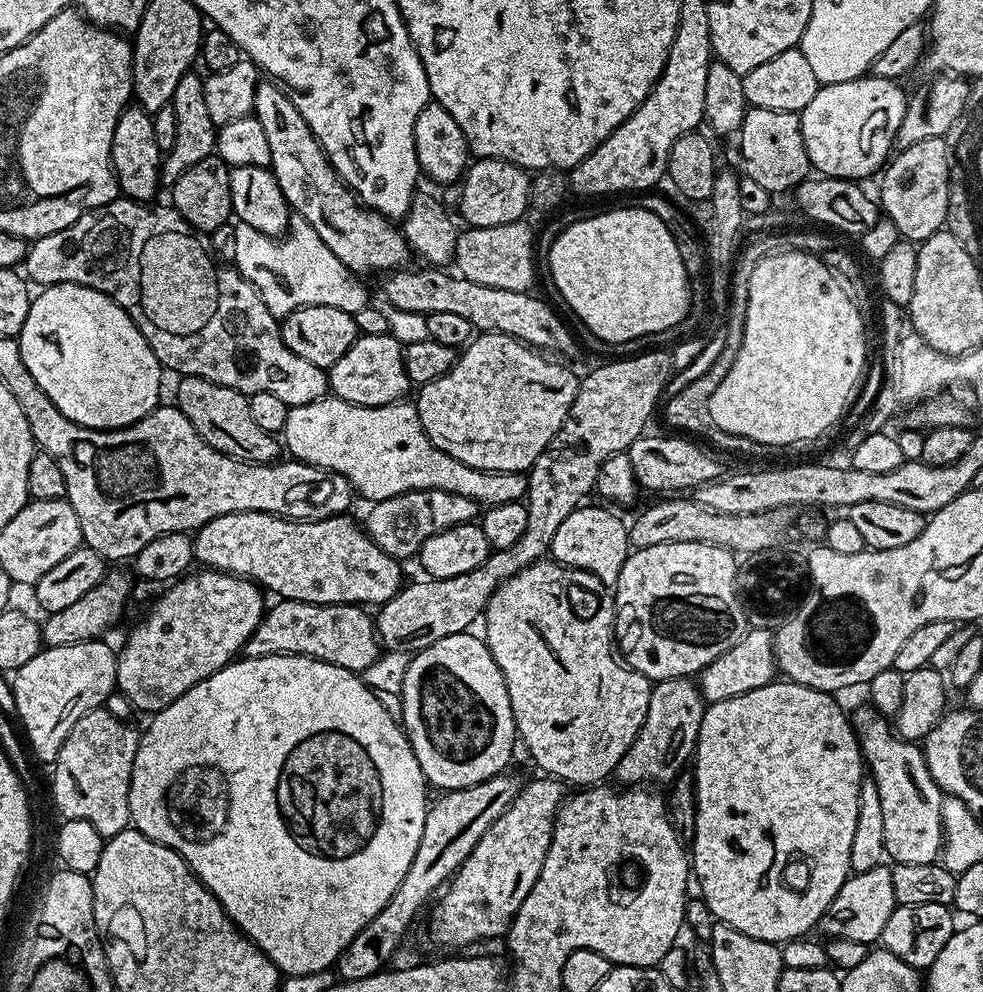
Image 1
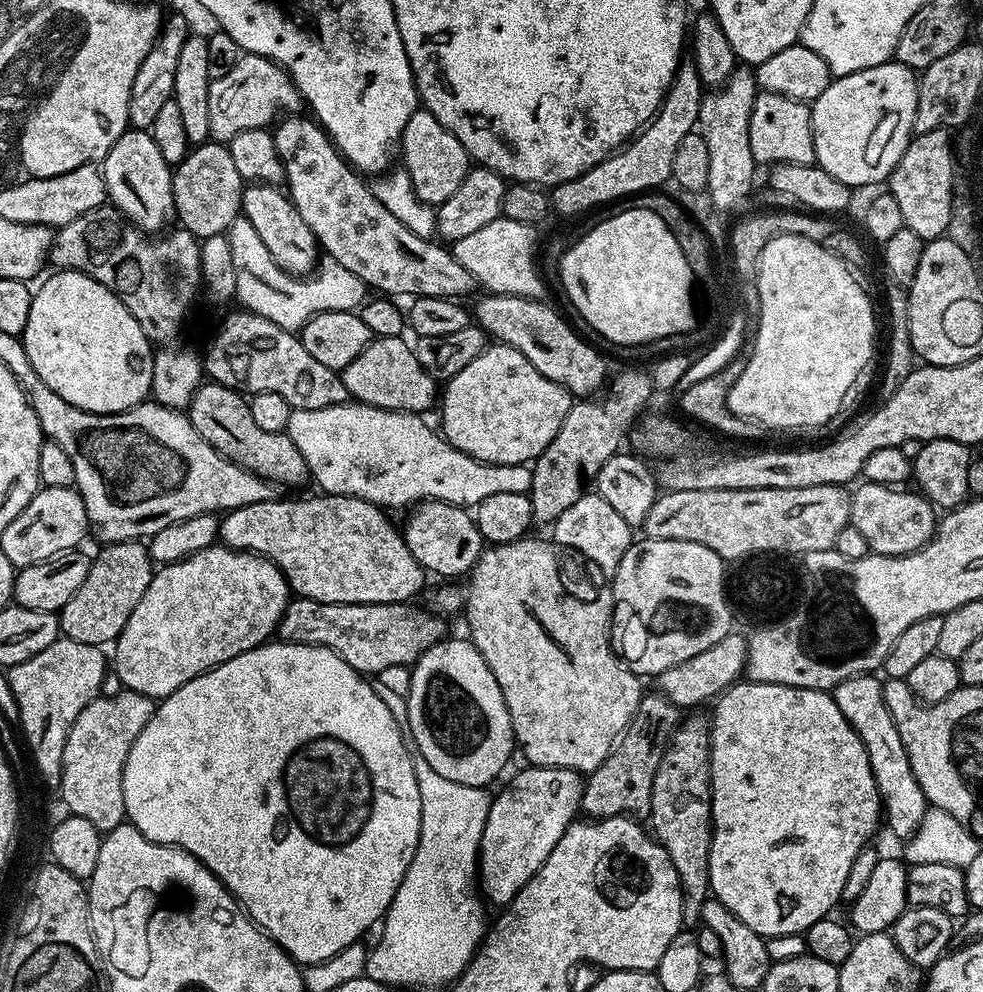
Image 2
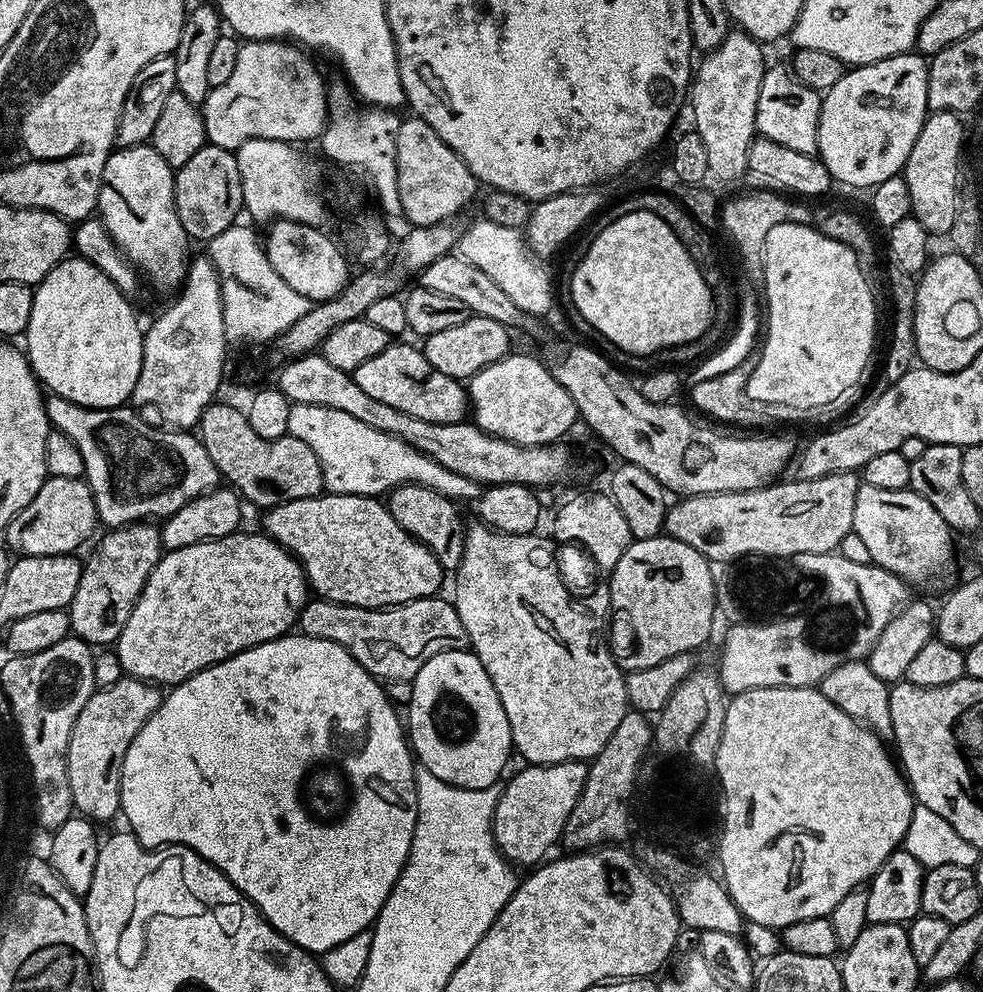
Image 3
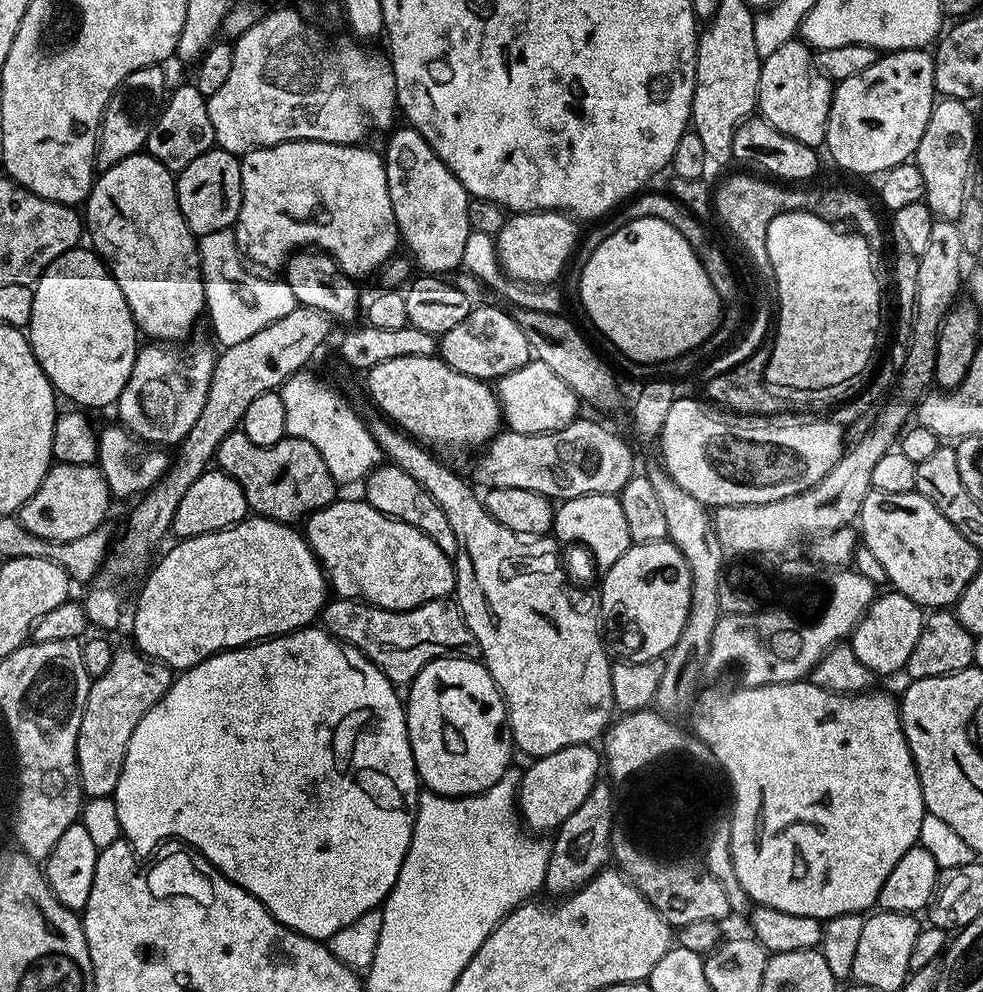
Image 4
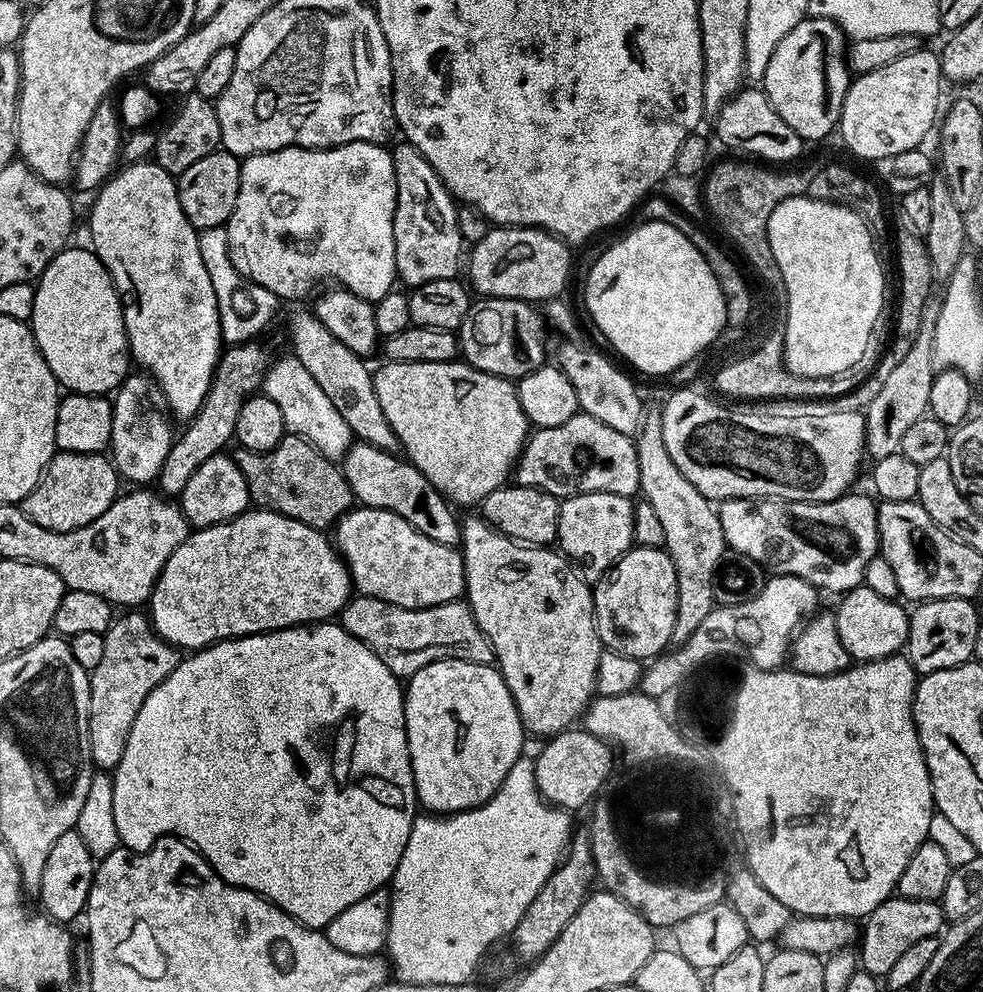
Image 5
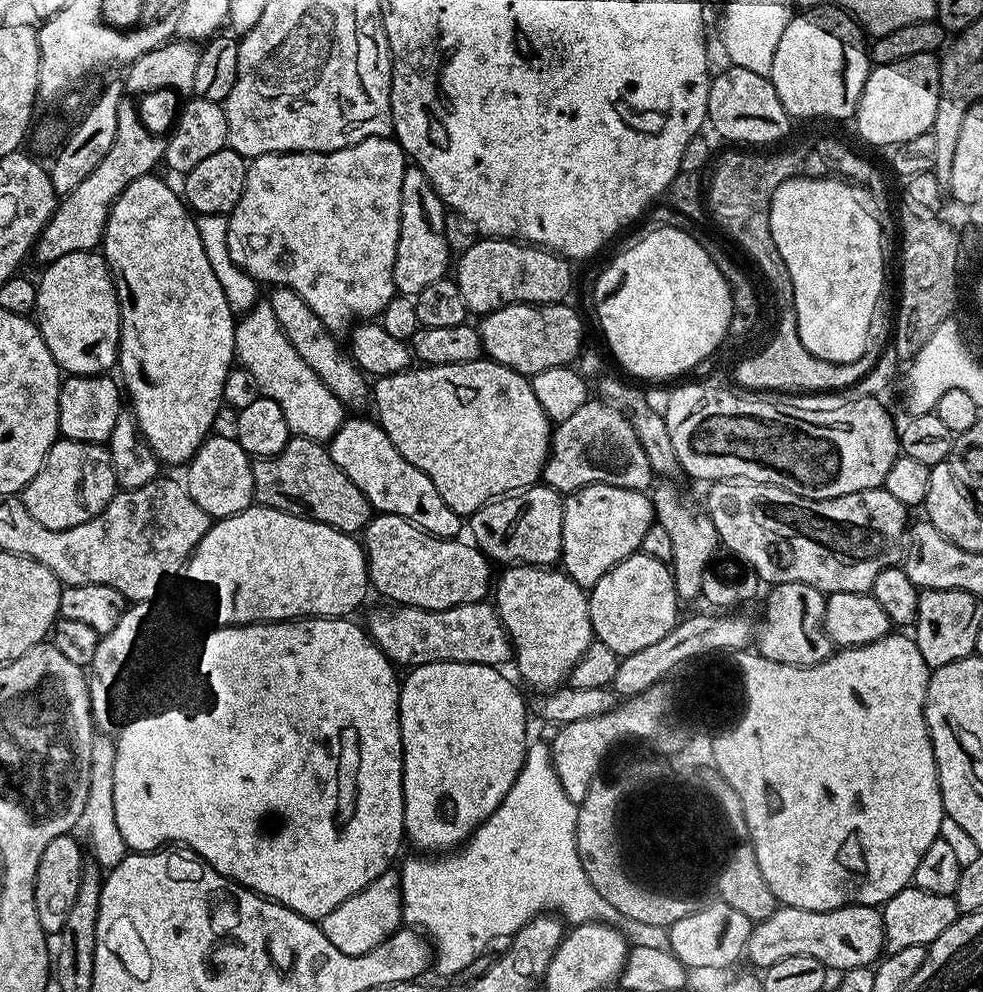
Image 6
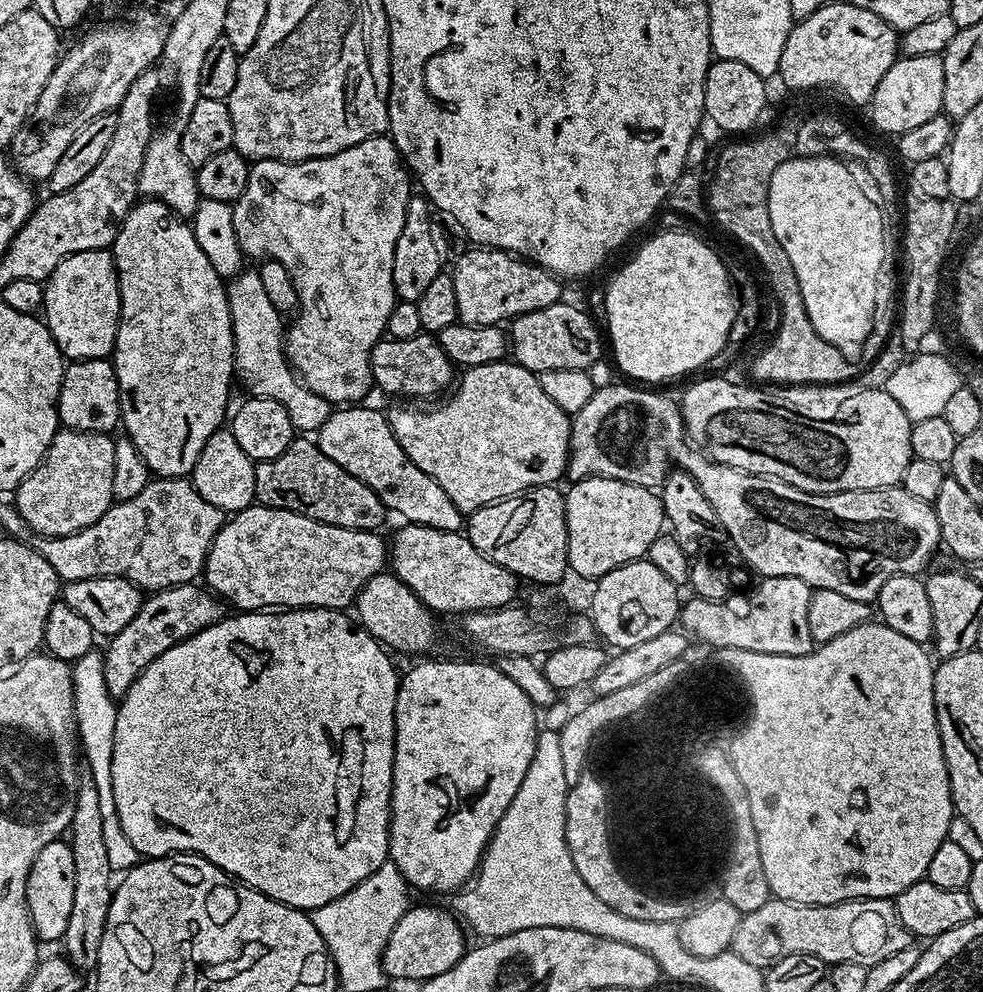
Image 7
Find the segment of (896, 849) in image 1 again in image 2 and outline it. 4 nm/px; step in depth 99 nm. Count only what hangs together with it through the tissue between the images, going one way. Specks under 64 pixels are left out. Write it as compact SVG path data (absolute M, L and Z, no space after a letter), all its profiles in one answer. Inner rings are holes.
M876 674L851 676L838 682L838 686L831 689L830 695L838 710L842 710L846 722L850 722L852 729L862 738L862 746L866 746L872 777L880 792L886 828L888 824L889 830L900 842L907 841L918 830L930 805L922 794L922 786L918 786L918 778L914 778L914 770L910 770L906 746L902 746L898 726L894 726L894 718L886 706L881 677Z

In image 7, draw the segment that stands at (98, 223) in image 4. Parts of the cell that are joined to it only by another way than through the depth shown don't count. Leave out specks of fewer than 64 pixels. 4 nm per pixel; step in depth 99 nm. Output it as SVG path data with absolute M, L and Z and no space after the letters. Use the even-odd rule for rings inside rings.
M141 199L132 205L126 218L120 223L116 240L112 243L112 257L116 263L116 277L120 283L120 325L116 331L116 347L110 357L112 365L116 367L116 377L120 387L120 418L122 428L125 428L127 439L138 446L138 454L146 462L149 473L160 478L184 478L194 470L198 462L198 454L210 442L210 434L221 431L223 422L229 415L228 391L234 388L234 361L232 359L232 319L228 305L228 289L225 281L216 273L214 266L202 254L202 246L198 246L198 238L194 238L191 223L181 217L161 202L161 200Z

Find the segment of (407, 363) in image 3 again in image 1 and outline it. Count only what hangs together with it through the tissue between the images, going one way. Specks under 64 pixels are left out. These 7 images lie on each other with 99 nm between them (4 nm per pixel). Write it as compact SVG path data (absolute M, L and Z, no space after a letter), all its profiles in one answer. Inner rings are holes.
M357 335L354 346L350 346L350 350L346 350L346 354L342 354L342 358L327 369L327 374L331 395L357 404L359 408L377 408L403 401L410 389L404 366L404 349L392 335Z

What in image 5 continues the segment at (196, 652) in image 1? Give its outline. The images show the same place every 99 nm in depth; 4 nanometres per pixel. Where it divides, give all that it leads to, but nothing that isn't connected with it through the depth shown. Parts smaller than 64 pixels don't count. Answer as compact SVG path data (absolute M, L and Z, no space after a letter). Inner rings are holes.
M249 510L240 516L235 516L233 520L229 520L226 524L215 524L209 528L193 531L182 542L182 546L178 546L178 550L174 550L174 554L170 554L170 562L166 562L166 566L154 586L150 601L152 629L166 643L173 644L176 648L199 650L208 648L211 644L216 644L220 640L230 640L238 636L253 636L259 632L276 632L280 628L294 628L317 622L328 622L339 617L340 611L344 609L345 604L348 603L354 592L352 576L344 562L344 557L337 551L336 544L329 537L327 540L324 536L327 535L319 528L311 528L294 518L286 518L277 512L263 510Z

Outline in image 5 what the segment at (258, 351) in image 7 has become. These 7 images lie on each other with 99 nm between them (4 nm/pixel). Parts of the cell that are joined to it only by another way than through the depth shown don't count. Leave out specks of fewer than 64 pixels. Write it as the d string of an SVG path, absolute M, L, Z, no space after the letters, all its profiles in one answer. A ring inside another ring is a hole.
M286 354L281 360L273 359L268 365L268 372L264 376L262 385L263 395L276 403L278 410L282 410L282 422L291 435L310 442L327 460L339 461L348 455L349 448L354 443L350 426L346 426L346 418L338 414L334 402L326 398L326 393L314 382L302 363L293 354Z

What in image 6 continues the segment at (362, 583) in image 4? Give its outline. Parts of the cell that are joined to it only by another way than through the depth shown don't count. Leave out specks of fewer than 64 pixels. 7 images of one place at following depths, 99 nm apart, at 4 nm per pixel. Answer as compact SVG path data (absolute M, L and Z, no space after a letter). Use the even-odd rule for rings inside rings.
M377 513L362 533L365 556L368 557L368 574L371 587L403 607L422 609L452 609L454 606L473 604L484 600L492 588L494 571L491 561L477 546L453 538L442 539L432 536L400 515Z

